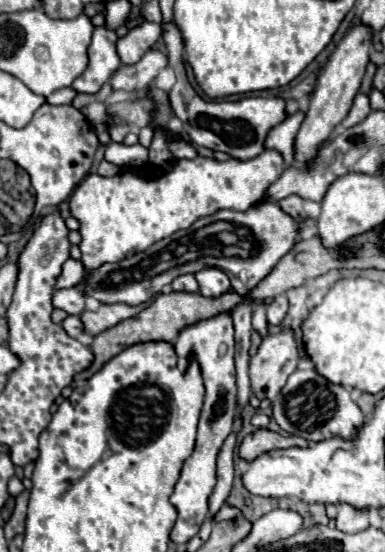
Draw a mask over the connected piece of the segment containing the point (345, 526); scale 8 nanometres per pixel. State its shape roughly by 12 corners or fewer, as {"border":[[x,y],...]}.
{"border":[[338,506],[336,528],[360,532],[368,526],[368,510]]}

